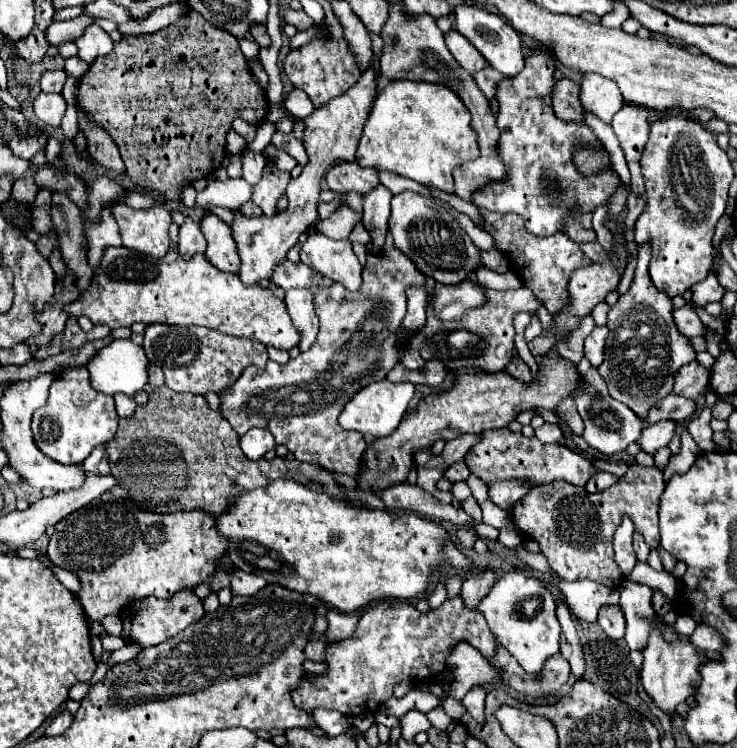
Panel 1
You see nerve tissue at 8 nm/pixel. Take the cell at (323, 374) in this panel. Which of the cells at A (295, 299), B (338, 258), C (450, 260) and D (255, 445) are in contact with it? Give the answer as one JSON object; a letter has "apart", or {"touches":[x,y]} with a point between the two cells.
{"A":{"touches":[318,324]},"B":{"touches":[349,289]},"C":{"touches":[406,255]},"D":{"touches":[264,429]}}

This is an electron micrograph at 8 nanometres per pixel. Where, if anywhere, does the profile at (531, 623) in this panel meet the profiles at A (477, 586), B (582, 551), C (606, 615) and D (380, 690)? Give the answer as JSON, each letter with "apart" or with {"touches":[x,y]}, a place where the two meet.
{"A":{"touches":[487,593]},"B":"apart","C":"apart","D":{"touches":[488,625]}}

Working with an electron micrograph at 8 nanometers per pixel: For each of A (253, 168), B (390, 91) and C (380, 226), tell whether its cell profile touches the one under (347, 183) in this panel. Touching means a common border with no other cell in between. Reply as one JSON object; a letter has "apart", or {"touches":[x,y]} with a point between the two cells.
{"A":"apart","B":{"touches":[366,167]},"C":{"touches":[370,190]}}

